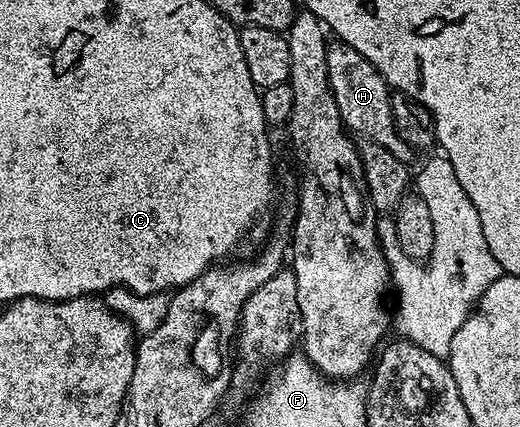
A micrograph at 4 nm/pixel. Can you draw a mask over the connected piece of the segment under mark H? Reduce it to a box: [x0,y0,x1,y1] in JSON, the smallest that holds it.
[326,41,414,164]

